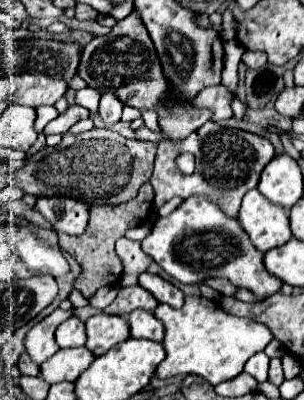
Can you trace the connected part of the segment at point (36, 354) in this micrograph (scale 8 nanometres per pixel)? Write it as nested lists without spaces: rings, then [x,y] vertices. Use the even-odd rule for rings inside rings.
[[[56,309],[52,315],[48,315],[46,319],[42,319],[40,323],[36,323],[28,335],[26,335],[26,351],[30,355],[30,359],[34,363],[44,363],[46,359],[50,359],[60,347],[54,341],[54,331],[56,327],[64,321],[70,319],[76,313],[76,309]]]

